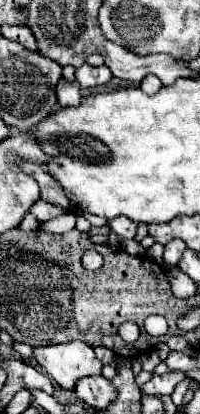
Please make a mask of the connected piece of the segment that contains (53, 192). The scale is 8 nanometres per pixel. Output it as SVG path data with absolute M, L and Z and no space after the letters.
M24 164L24 168L28 168L28 172L32 172L32 176L36 176L36 182L40 184L42 200L46 200L46 202L50 202L50 204L54 204L66 212L72 210L72 202L68 200L64 188L60 186L60 182L54 176L44 172L42 168L32 168L32 164Z

